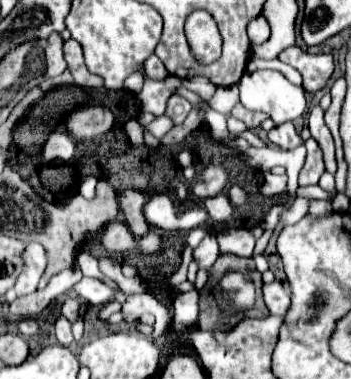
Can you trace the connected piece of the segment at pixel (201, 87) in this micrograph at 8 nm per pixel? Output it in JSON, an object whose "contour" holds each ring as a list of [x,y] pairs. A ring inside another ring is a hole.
{"contour":[[[195,77],[195,79],[185,79],[185,87],[199,93],[203,99],[209,99],[209,95],[215,91],[215,85],[207,81],[205,77]]]}

